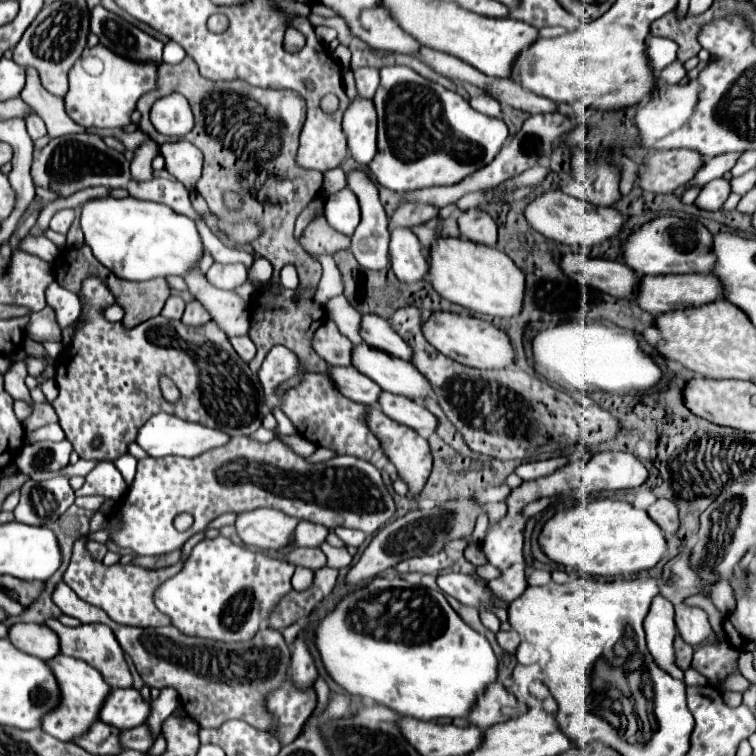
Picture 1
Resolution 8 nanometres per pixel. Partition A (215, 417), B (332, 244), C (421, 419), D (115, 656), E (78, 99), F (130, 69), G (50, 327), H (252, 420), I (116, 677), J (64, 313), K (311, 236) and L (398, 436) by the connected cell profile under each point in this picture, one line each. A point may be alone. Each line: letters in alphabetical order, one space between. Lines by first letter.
A H
B K
C
D I
E F
G
J
L

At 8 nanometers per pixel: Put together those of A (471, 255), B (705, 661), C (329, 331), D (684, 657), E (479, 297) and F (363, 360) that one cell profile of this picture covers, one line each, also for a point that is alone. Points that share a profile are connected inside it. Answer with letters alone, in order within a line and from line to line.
A E
B
C
D
F

